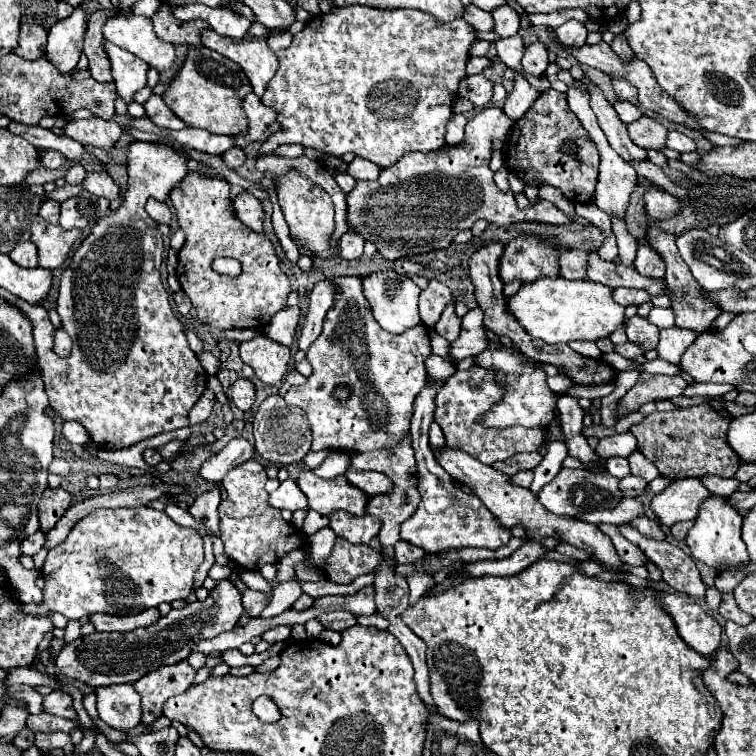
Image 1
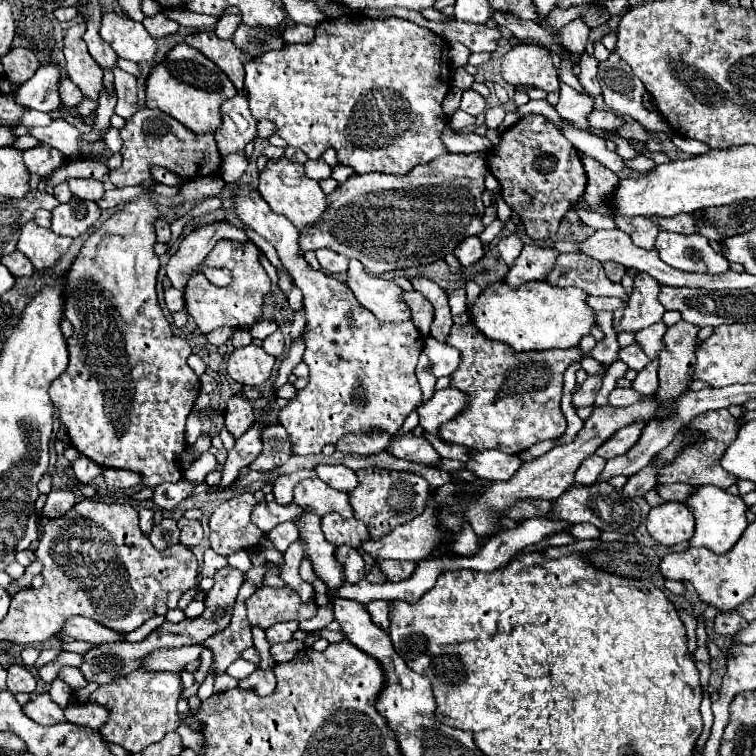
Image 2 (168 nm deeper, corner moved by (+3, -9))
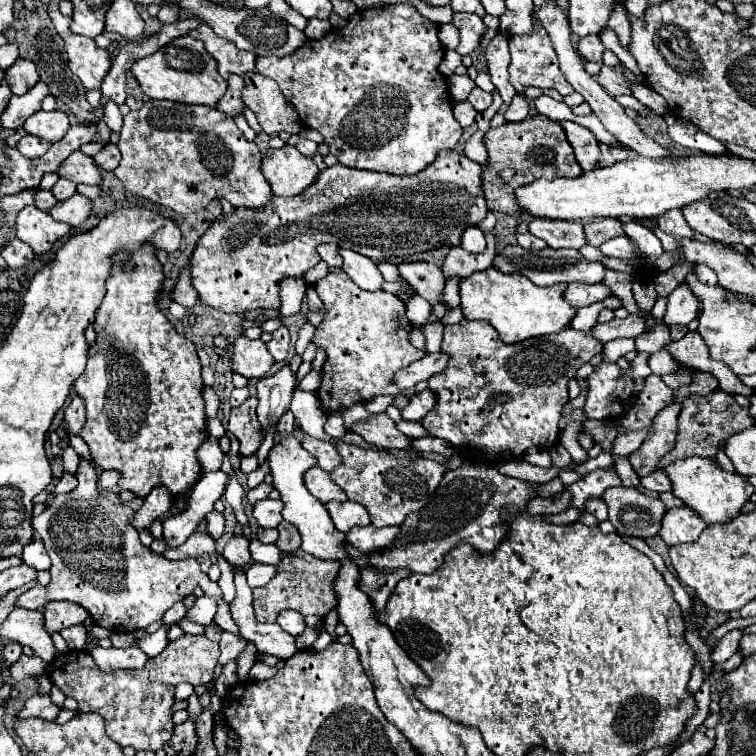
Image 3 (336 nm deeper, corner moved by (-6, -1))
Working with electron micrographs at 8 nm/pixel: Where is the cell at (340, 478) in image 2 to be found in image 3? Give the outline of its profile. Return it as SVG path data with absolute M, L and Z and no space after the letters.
M306 434L302 438L302 446L304 446L304 450L308 450L318 460L318 466L324 468L326 472L330 472L332 466L338 464L338 452L334 450L334 446L330 442L318 440L318 438L312 438Z

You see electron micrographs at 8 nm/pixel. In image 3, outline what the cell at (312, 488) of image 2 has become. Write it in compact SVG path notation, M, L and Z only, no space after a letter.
M312 466L306 470L304 474L304 484L310 490L310 494L314 498L318 498L322 504L330 502L330 500L340 500L346 502L346 494L342 494L342 490L338 490L338 486L334 486L330 482L330 476L326 470L322 470L320 466Z

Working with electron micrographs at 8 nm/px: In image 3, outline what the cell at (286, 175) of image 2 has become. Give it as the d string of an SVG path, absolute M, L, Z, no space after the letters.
M284 146L284 148L268 148L264 158L262 158L262 174L266 176L268 184L272 186L272 192L276 196L294 196L294 194L300 194L302 190L306 190L314 178L318 176L318 166L312 162L312 158L306 158L304 154L300 154L294 146Z

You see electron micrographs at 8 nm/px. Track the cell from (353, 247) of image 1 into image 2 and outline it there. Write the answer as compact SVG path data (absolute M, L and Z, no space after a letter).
M317 250L317 260L321 264L321 270L323 272L329 272L329 274L341 274L341 272L347 272L347 266L349 266L349 258L333 252L333 250Z

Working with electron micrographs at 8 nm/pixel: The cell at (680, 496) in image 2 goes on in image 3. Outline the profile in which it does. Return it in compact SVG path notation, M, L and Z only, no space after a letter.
M656 470L654 474L640 478L640 484L646 490L654 490L654 492L670 492L670 480L666 480L666 474L662 474L662 470Z

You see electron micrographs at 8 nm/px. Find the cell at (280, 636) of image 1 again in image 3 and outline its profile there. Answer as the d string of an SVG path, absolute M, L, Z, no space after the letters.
M284 610L278 614L276 622L280 624L280 628L292 636L298 636L302 634L302 630L306 628L304 624L304 616L300 616L296 610Z

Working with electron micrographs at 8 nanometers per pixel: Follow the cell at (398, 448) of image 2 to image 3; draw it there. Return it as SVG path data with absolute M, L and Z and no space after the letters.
M376 414L370 420L356 422L350 426L350 430L362 436L368 444L378 448L400 448L400 450L410 448L410 438L396 430L388 414Z

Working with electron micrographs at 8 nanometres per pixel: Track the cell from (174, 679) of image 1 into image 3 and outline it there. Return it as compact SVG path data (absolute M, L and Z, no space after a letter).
M70 650L66 654L60 654L58 658L54 658L46 672L50 674L52 684L56 684L66 696L74 698L78 702L78 710L80 712L96 712L106 720L106 734L120 746L132 746L136 750L158 750L162 748L174 730L172 724L172 712L170 706L174 704L172 694L174 694L174 686L158 686L152 682L146 682L146 672L144 670L110 670L110 672L102 672L100 668L96 668L96 662L92 660L92 656L86 650Z

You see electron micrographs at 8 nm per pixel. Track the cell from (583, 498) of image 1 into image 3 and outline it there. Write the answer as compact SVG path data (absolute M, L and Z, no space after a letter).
M614 488L602 494L608 504L610 522L620 536L654 538L660 532L660 522L666 514L666 506L660 498L648 498L634 488Z

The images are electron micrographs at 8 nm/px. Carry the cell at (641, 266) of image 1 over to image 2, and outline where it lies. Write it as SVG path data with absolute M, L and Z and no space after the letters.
M637 272L631 298L627 302L627 308L623 310L623 318L615 332L637 332L655 322L661 322L665 308L657 300L660 290L661 284L655 278L649 278L649 274L645 272Z

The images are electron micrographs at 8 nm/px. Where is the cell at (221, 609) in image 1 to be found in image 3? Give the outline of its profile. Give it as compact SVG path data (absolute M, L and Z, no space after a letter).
M240 534L240 536L232 536L230 542L224 546L222 556L224 556L234 568L242 570L242 568L246 568L246 566L250 564L248 544L250 544L250 540L248 540L244 534Z

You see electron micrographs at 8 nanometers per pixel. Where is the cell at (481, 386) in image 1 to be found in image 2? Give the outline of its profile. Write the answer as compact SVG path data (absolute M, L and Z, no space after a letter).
M445 388L437 390L433 398L417 408L419 412L419 426L433 434L439 436L439 428L461 414L469 406L469 396L457 388Z

